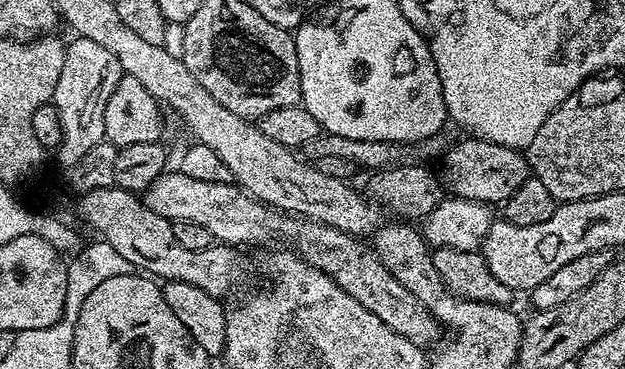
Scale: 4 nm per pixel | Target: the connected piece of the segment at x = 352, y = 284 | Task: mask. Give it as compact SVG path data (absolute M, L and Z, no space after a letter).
M179 168L160 174L155 184L144 190L143 201L151 212L163 216L168 222L203 224L214 240L227 246L242 248L252 242L286 242L289 245L286 247L300 254L304 262L331 276L333 283L343 288L347 296L355 296L367 312L379 316L391 332L399 332L399 336L422 348L437 338L437 319L419 304L419 300L415 300L415 296L411 296L411 292L407 292L407 288L403 288L403 284L399 284L399 280L395 280L395 276L391 276L391 272L387 272L372 245L365 243L364 246L360 237L345 234L322 222L286 214L284 210L274 210L233 182L195 180Z

